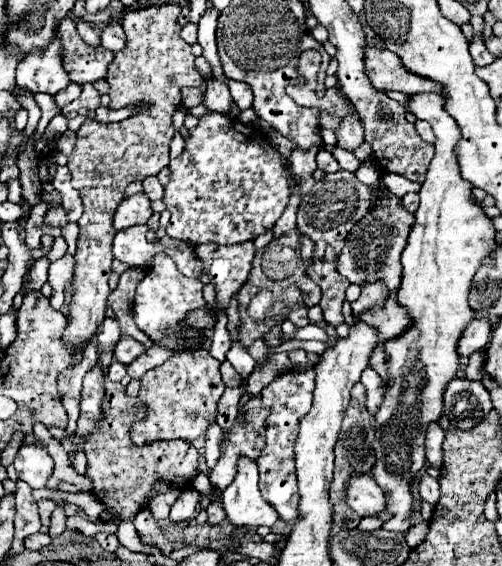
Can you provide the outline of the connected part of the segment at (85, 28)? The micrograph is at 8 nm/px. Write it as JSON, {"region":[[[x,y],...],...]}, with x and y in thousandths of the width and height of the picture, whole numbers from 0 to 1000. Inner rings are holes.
{"region":[[[151,35],[151,46],[155,46],[155,60],[159,67],[179,78],[179,81],[195,81],[199,78],[199,53],[171,42],[171,35]]]}

